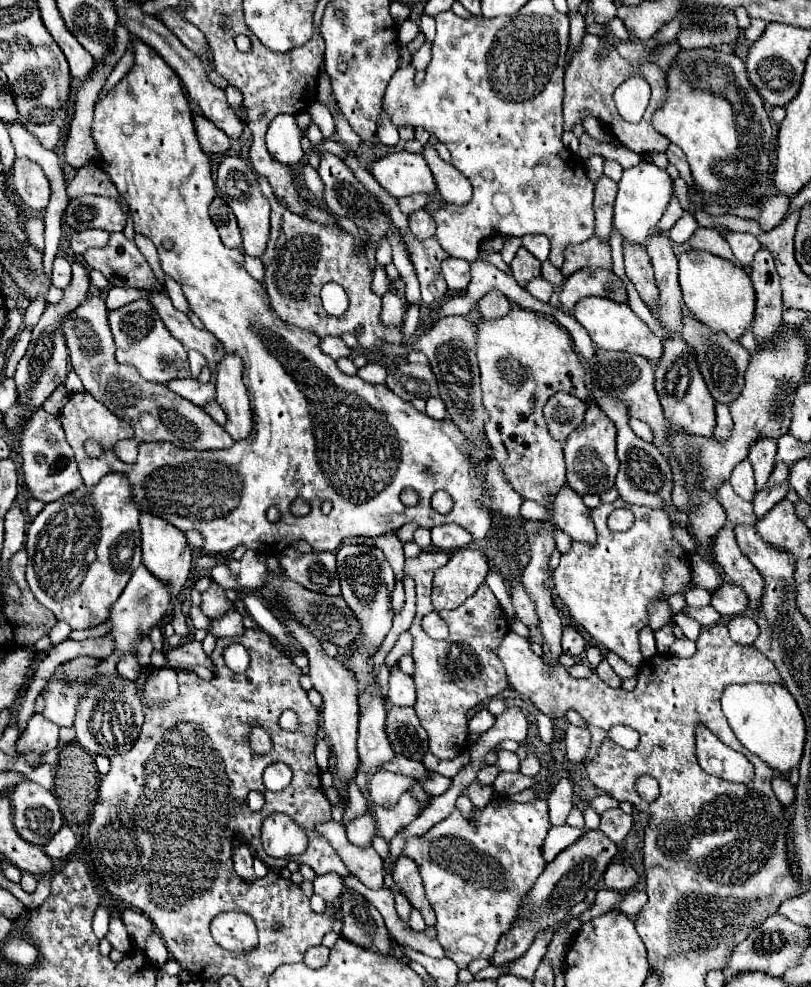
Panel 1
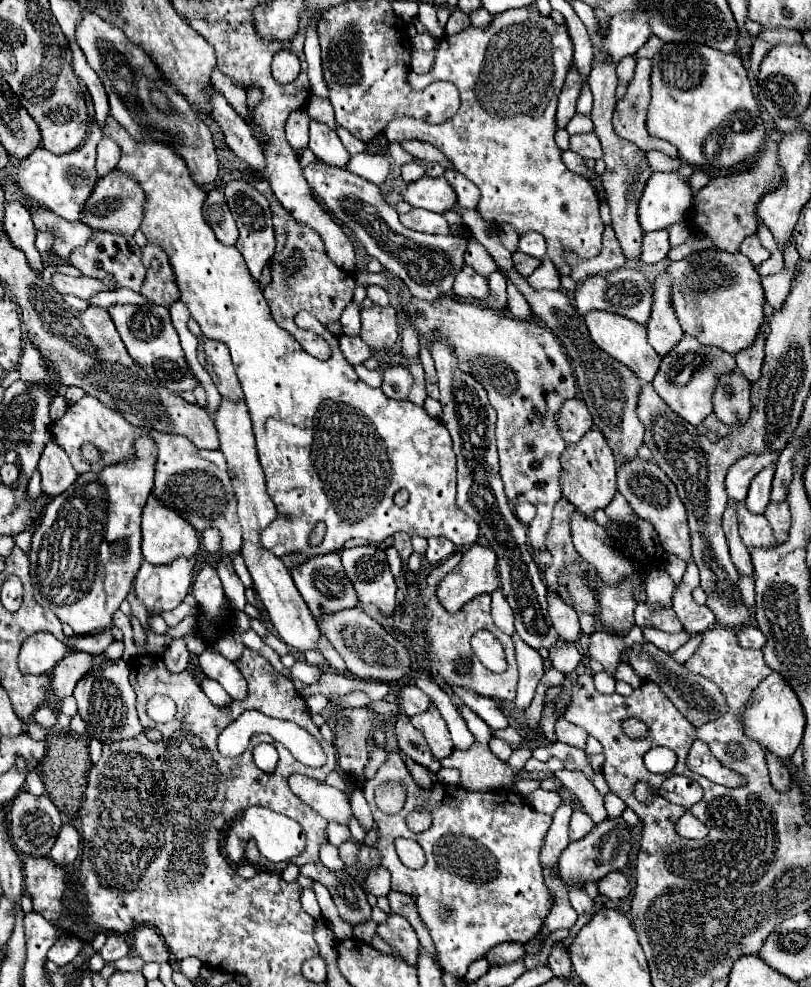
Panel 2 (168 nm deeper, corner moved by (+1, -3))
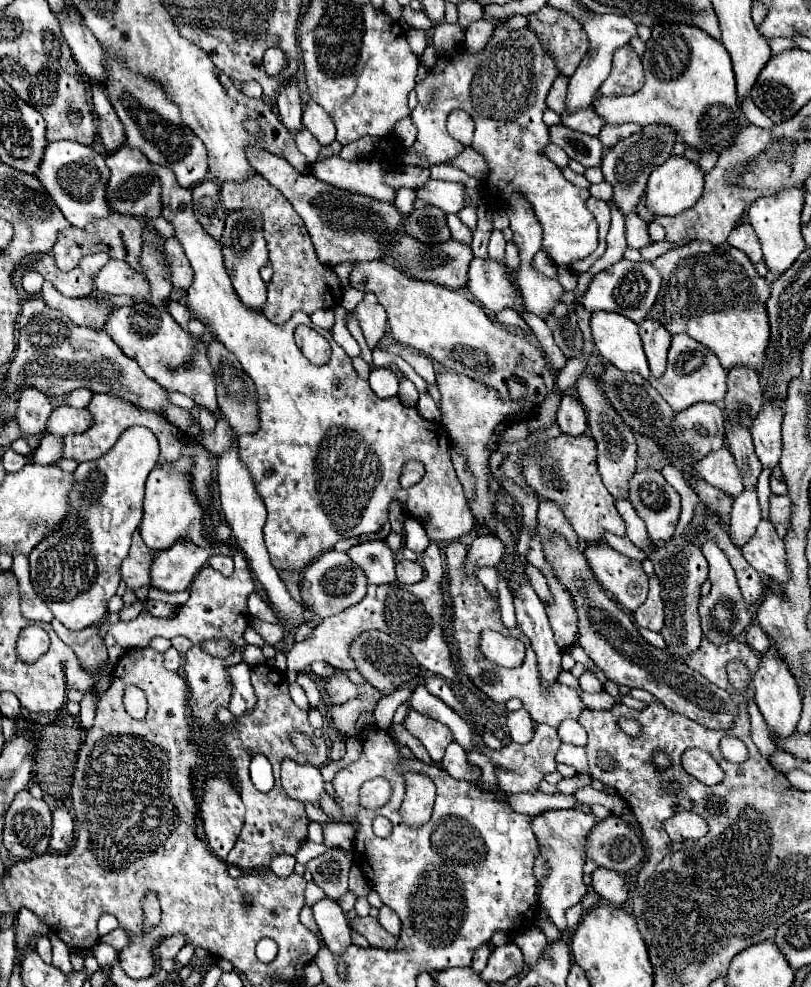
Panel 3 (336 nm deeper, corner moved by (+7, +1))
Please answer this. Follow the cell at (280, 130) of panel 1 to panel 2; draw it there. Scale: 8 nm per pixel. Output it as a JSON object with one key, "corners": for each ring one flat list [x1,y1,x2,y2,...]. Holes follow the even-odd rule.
{"corners":[[297,110,289,116,289,120,285,124,285,136,287,136,287,142,291,144,291,148,295,152,301,152,303,148,307,148,307,142,309,142,309,116,303,110]]}

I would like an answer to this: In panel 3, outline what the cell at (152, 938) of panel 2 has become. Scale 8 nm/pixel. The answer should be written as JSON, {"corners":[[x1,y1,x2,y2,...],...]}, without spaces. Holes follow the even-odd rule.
{"corners":[[173,934,161,942,161,946,155,948,155,956,159,958,175,958,177,952,187,944,187,938,183,934]]}

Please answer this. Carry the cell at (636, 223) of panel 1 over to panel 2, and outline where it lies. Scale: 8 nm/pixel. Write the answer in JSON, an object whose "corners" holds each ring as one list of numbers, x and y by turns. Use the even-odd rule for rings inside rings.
{"corners":[[653,172,639,200,639,222,643,232,669,228,681,222,691,208,689,182,673,172]]}

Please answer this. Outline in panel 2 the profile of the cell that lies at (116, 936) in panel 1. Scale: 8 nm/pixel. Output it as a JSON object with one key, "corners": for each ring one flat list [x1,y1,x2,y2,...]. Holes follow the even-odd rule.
{"corners":[[111,932,107,936,105,946,99,950,99,954,103,956,105,962,115,962,115,960,119,960,119,958,129,954,129,942,127,942,125,936,121,936,117,932]]}

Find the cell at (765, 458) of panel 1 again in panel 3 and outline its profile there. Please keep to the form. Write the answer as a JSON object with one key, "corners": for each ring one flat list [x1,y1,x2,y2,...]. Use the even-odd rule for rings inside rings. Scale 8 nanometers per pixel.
{"corners":[[745,490,733,500,733,510,729,518,729,536,731,542,741,548,753,534,759,524,761,512,759,512,759,502,757,502,757,492,755,490]]}

